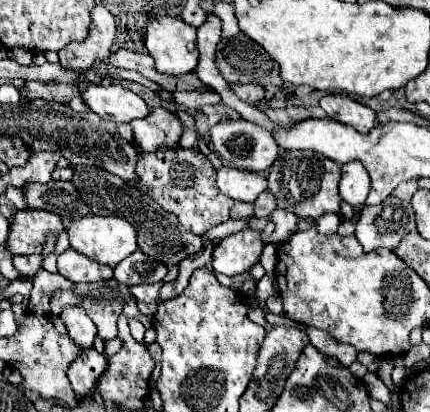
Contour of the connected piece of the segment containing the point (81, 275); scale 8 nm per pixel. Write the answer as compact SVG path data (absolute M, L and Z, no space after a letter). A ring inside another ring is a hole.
M73 248L57 256L57 270L61 276L69 278L71 282L99 282L99 280L113 278L113 270L109 266L97 264L87 256L73 252Z

